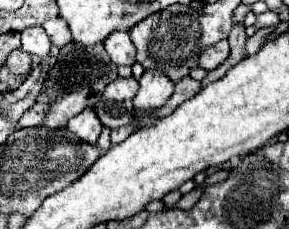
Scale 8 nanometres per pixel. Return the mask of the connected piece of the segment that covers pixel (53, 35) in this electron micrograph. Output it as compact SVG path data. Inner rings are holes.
M55 17L55 19L49 19L43 23L43 29L45 33L49 35L51 43L57 45L57 47L65 47L69 41L71 41L71 31L67 27L67 23L63 23L61 17Z

